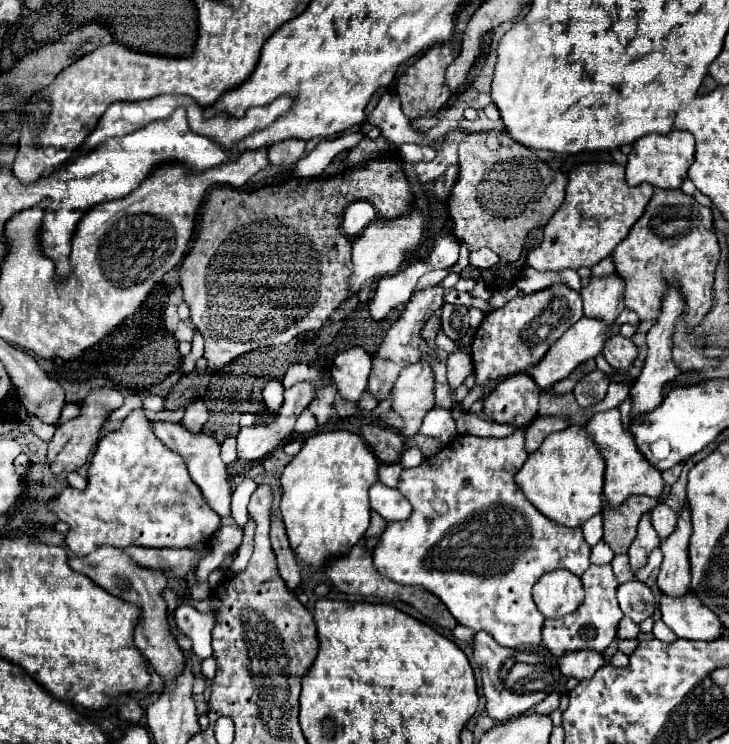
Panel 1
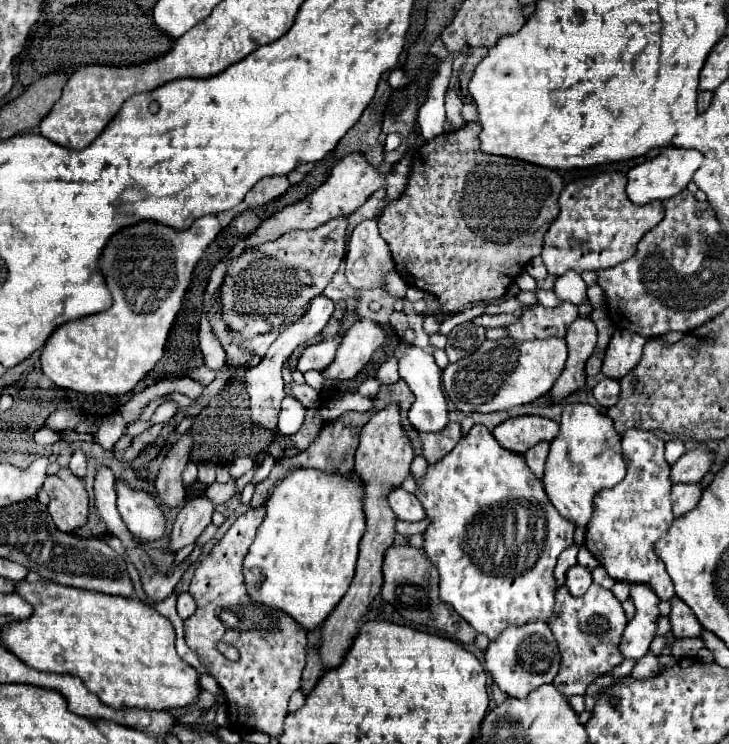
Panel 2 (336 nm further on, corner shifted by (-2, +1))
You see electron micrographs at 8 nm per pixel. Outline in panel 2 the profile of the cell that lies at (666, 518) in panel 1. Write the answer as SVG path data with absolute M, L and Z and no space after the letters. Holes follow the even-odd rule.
M680 483L672 487L672 507L674 515L684 515L692 507L698 505L702 497L702 485L700 483Z

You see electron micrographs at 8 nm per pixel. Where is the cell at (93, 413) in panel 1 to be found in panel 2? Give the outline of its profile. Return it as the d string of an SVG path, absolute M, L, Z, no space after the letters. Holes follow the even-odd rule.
M60 469L48 477L44 489L50 497L48 511L60 531L72 533L88 523L88 493L84 481L74 477L70 469Z

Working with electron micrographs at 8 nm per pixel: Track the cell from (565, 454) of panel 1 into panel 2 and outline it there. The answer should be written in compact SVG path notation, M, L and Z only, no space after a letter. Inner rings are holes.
M570 403L562 411L560 433L550 445L546 473L542 485L562 517L568 517L578 527L586 527L592 517L592 499L604 489L616 485L626 475L622 459L620 435L614 431L610 417L596 411L588 403Z

